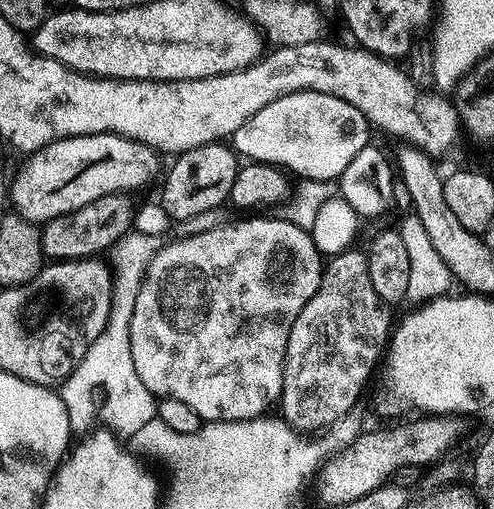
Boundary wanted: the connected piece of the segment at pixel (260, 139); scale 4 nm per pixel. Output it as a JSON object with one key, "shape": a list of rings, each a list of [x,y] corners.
{"shape":[[[300,91],[271,101],[251,117],[231,137],[238,156],[254,163],[272,163],[274,167],[306,179],[340,180],[343,169],[359,149],[370,146],[371,124],[355,105],[334,95],[318,91]]]}

